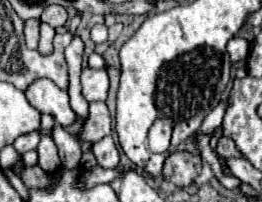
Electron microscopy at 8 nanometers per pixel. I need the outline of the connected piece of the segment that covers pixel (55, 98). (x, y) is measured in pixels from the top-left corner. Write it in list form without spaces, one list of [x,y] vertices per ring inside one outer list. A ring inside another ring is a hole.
[[[50,79],[32,81],[26,89],[26,97],[40,113],[52,115],[56,123],[60,123],[62,127],[76,121],[76,115],[68,103],[68,93],[58,85],[54,85],[54,81]]]

